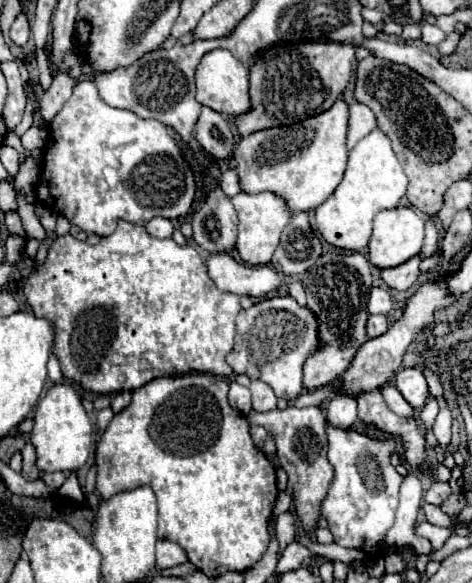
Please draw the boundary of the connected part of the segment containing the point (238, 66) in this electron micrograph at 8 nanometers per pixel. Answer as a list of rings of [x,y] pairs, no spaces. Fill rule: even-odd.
[[[217,48],[207,52],[195,72],[195,80],[197,80],[197,100],[203,106],[209,106],[217,112],[225,112],[231,116],[239,116],[241,112],[247,112],[251,108],[251,100],[249,100],[249,70],[225,48]]]

